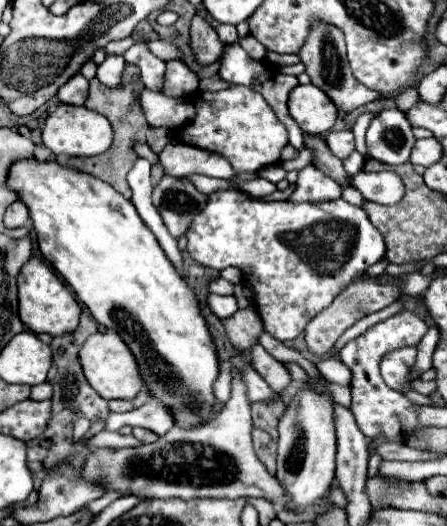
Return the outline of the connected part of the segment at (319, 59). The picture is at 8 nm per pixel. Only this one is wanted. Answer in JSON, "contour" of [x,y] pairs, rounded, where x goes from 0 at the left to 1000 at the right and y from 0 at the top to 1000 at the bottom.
{"contour":[[[705,46],[700,49],[700,61],[691,65],[682,87],[673,91],[669,99],[669,110],[673,118],[682,122],[682,137],[691,141],[696,148],[696,160],[705,160],[709,167],[718,167],[740,190],[745,198],[754,202],[754,209],[767,209],[767,213],[785,213],[821,194],[834,194],[834,190],[852,190],[861,186],[857,179],[830,171],[830,167],[817,167],[785,137],[781,129],[781,118],[776,118],[776,99],[772,99],[772,72],[763,65],[758,53],[749,49],[727,49],[727,46]]]}

